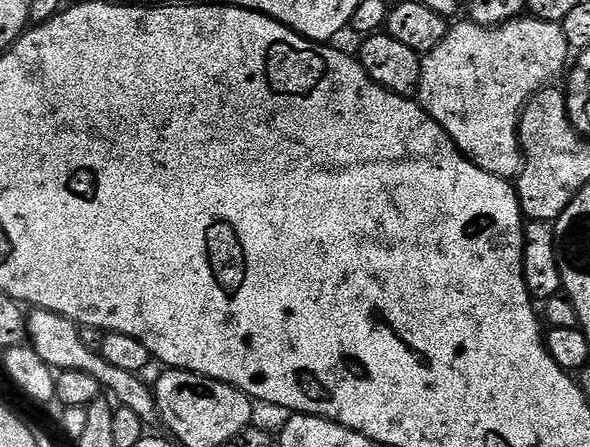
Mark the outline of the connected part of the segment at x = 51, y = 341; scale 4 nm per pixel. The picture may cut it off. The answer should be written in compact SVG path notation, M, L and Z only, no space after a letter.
M34 309L29 312L26 320L26 333L29 346L33 347L36 353L40 353L42 360L49 367L54 368L55 372L88 373L92 377L96 377L96 381L102 384L107 392L111 391L109 394L115 400L118 398L117 402L121 406L132 409L132 413L136 413L136 417L140 417L142 423L153 425L154 422L155 424L159 422L158 406L151 384L145 383L145 378L142 375L133 375L125 369L116 369L116 365L110 365L108 361L104 361L102 354L95 348L84 345L79 324L72 322L60 313Z

